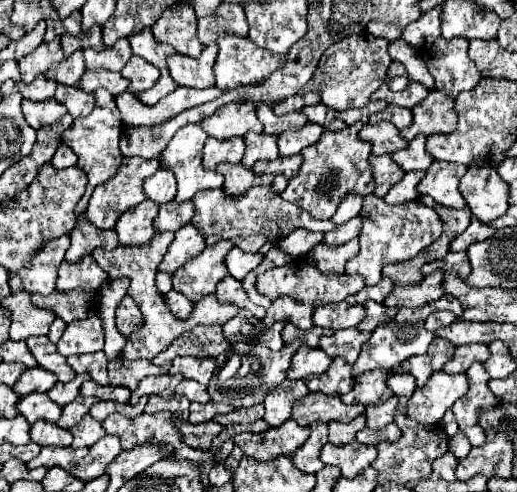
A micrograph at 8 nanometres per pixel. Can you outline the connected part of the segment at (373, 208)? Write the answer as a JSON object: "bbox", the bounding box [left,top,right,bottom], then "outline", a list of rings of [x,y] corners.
{"bbox":[345,195,441,285],"outline":[[[367,195],[359,217],[363,221],[363,231],[359,235],[361,251],[345,265],[345,273],[361,275],[365,279],[365,285],[377,285],[377,281],[381,281],[381,269],[385,265],[413,259],[421,249],[429,247],[441,235],[441,219],[421,201],[387,205],[381,197]]]}

